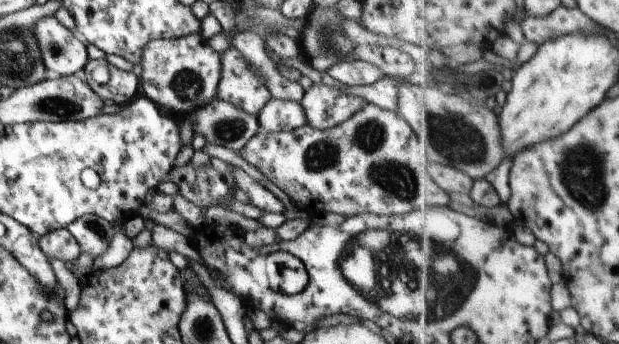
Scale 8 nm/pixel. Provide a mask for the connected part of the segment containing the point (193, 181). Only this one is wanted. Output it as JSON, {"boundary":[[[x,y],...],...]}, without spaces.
{"boundary":[[[191,160],[184,166],[173,167],[169,171],[168,179],[176,184],[182,197],[203,211],[215,205],[230,206],[238,190],[232,176],[223,176],[211,165],[198,168]]]}

